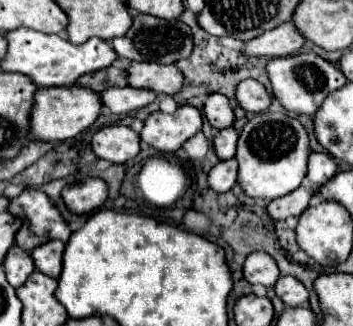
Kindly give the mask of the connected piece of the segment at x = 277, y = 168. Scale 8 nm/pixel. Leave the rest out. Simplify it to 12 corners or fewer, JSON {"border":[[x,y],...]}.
{"border":[[256,113],[238,139],[238,185],[274,201],[306,177],[298,119]]}

